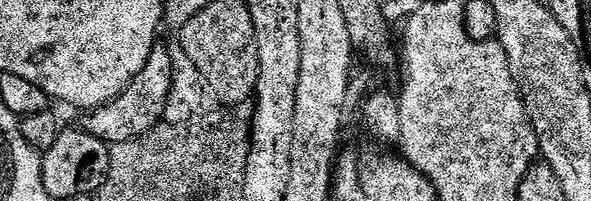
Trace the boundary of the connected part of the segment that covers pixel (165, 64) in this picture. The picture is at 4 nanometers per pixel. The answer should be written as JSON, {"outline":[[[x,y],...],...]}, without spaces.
{"outline":[[[157,44],[150,52],[150,60],[146,60],[146,68],[134,76],[132,83],[107,106],[99,106],[91,111],[82,122],[83,129],[93,134],[98,140],[113,144],[142,136],[157,125],[161,110],[168,104],[172,87],[172,52],[164,44]]]}

